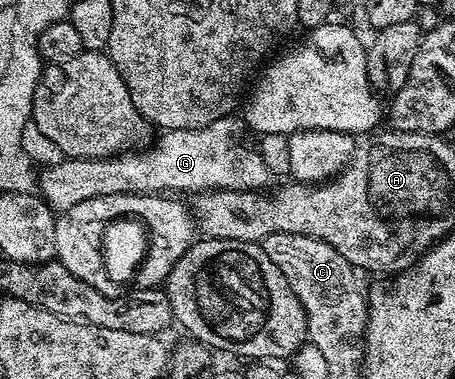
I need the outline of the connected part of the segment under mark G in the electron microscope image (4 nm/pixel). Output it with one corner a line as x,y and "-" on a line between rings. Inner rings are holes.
232,113
213,121
213,125
205,125
192,131
163,131
156,147
144,146
132,149
122,155
112,155
109,159
68,159
64,157
57,165
44,167
37,175
37,191
43,202
49,204
51,210
62,213
73,209
73,205
81,205
81,201
93,201
93,197
109,197
110,195
133,195
142,197
152,193
171,193
167,191
257,191
262,192
273,176
265,169
265,161
261,161
256,140
242,118

